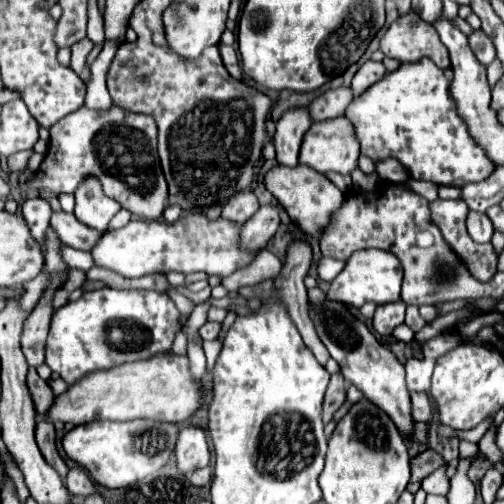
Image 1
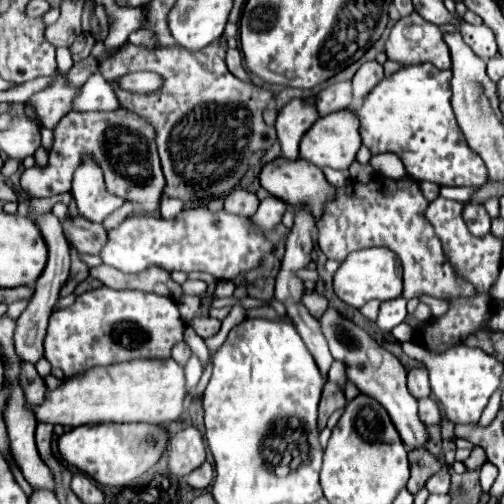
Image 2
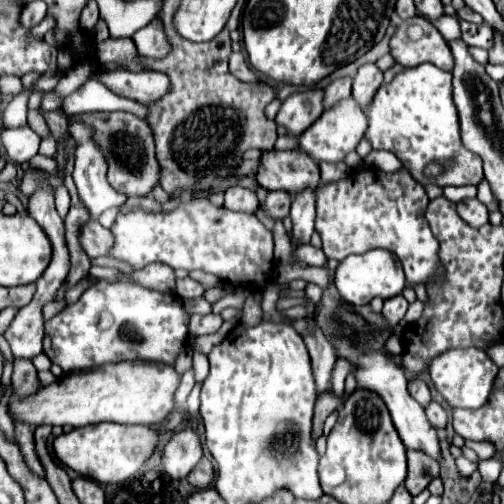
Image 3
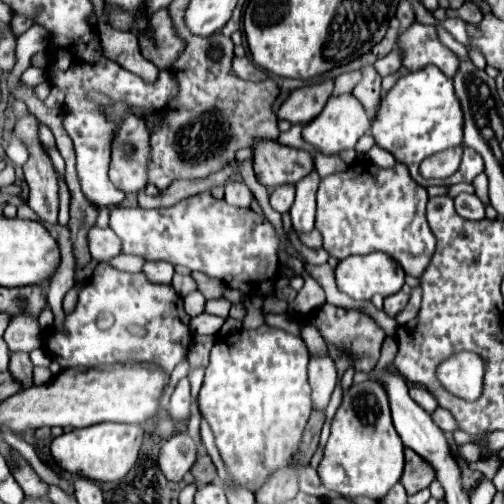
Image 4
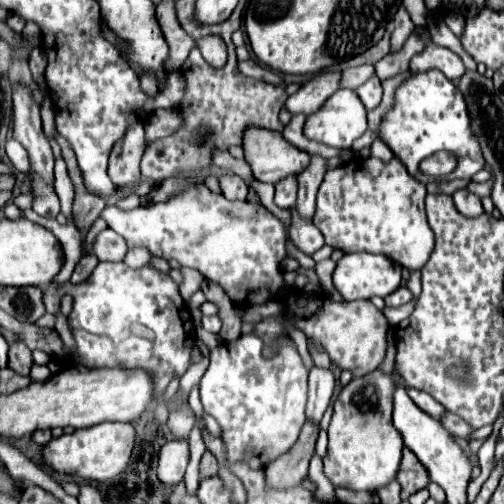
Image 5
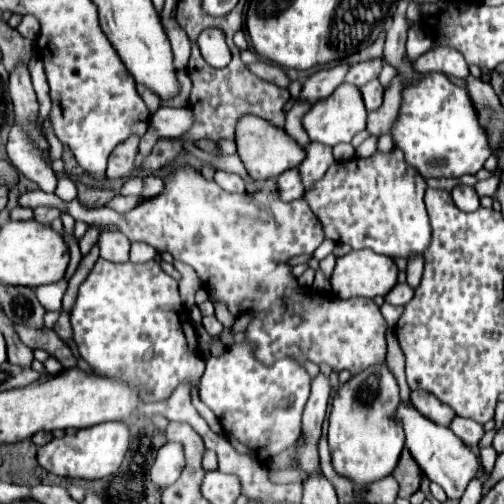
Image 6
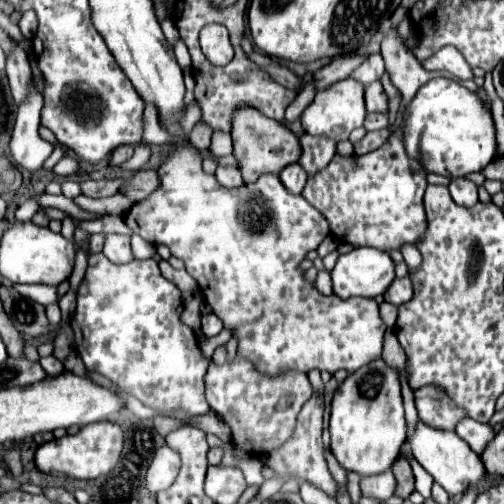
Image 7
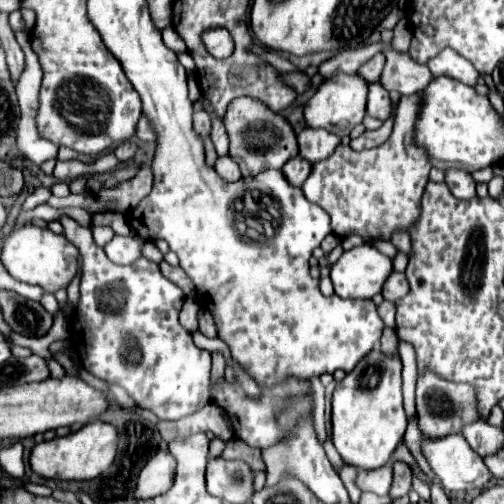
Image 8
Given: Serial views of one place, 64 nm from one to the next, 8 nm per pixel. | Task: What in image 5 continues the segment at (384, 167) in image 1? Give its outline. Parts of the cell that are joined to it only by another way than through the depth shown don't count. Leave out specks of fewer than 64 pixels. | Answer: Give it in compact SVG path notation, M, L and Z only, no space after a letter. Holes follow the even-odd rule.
M376 138L374 140L374 144L370 146L370 156L374 156L374 158L380 158L382 162L388 162L390 158L394 158L394 154L392 154L392 150L380 140L380 138Z

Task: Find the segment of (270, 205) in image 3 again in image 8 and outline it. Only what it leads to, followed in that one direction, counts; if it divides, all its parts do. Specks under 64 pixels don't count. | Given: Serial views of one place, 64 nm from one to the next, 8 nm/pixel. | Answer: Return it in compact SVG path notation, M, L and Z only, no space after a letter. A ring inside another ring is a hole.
M300 156L288 160L288 162L284 164L284 168L282 168L286 180L288 180L292 186L298 186L298 188L304 184L304 180L306 180L308 174L310 174L310 170L312 170L312 166L310 166L306 160L302 160Z

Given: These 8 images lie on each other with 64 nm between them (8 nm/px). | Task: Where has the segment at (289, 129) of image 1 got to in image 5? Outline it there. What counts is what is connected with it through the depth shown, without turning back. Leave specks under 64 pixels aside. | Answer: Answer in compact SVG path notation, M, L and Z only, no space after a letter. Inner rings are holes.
M326 72L326 74L312 78L304 86L300 86L298 92L288 96L286 110L292 116L296 116L296 114L310 116L310 114L318 112L322 108L322 104L338 90L338 82L340 82L338 72Z

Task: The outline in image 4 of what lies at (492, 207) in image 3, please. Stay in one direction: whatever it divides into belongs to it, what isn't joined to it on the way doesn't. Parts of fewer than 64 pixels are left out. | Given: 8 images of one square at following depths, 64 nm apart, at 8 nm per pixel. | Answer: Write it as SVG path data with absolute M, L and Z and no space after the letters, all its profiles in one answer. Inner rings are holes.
M482 172L472 184L474 184L474 188L476 188L476 196L482 200L482 204L490 206L490 200L488 200L488 180L486 180L484 172Z

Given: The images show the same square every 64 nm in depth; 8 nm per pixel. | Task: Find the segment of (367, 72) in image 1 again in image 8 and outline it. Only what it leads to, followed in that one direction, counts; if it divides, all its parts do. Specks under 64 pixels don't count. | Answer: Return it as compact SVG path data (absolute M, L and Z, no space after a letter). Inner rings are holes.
M378 82L370 84L370 88L368 88L366 112L374 118L380 118L380 120L386 120L390 116L390 96L382 88L382 84L378 84Z

